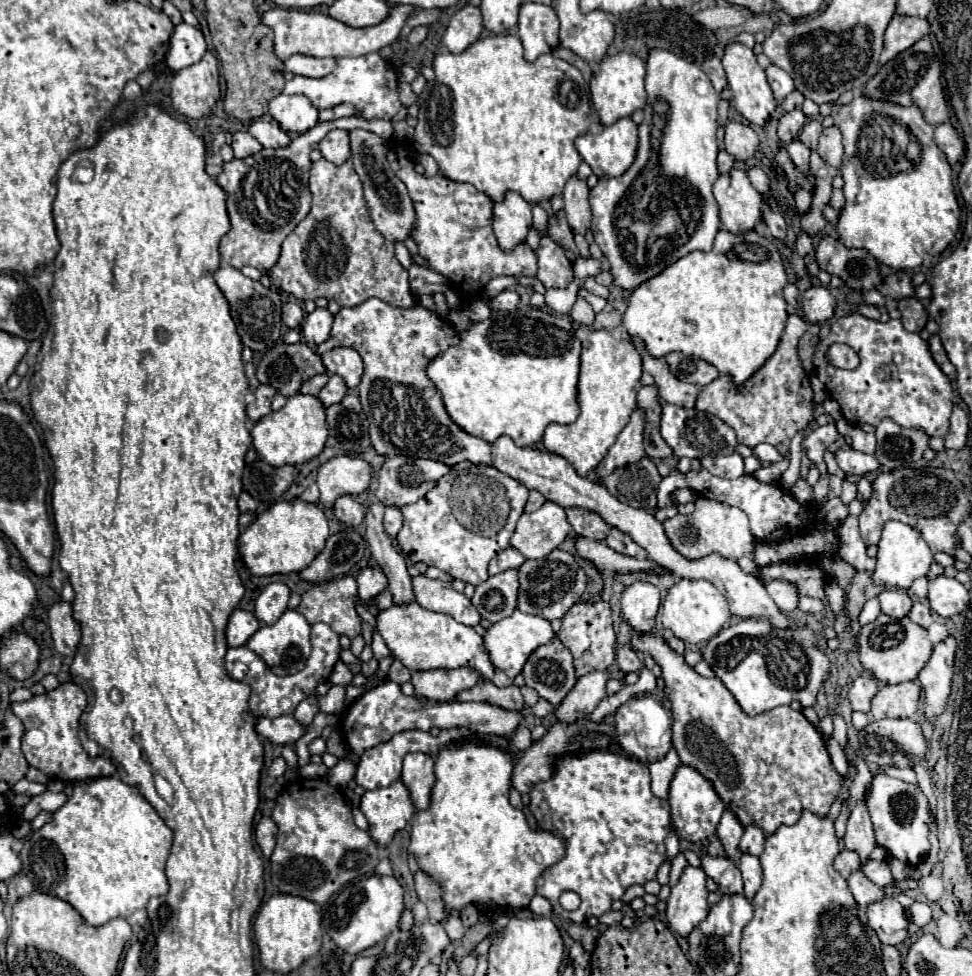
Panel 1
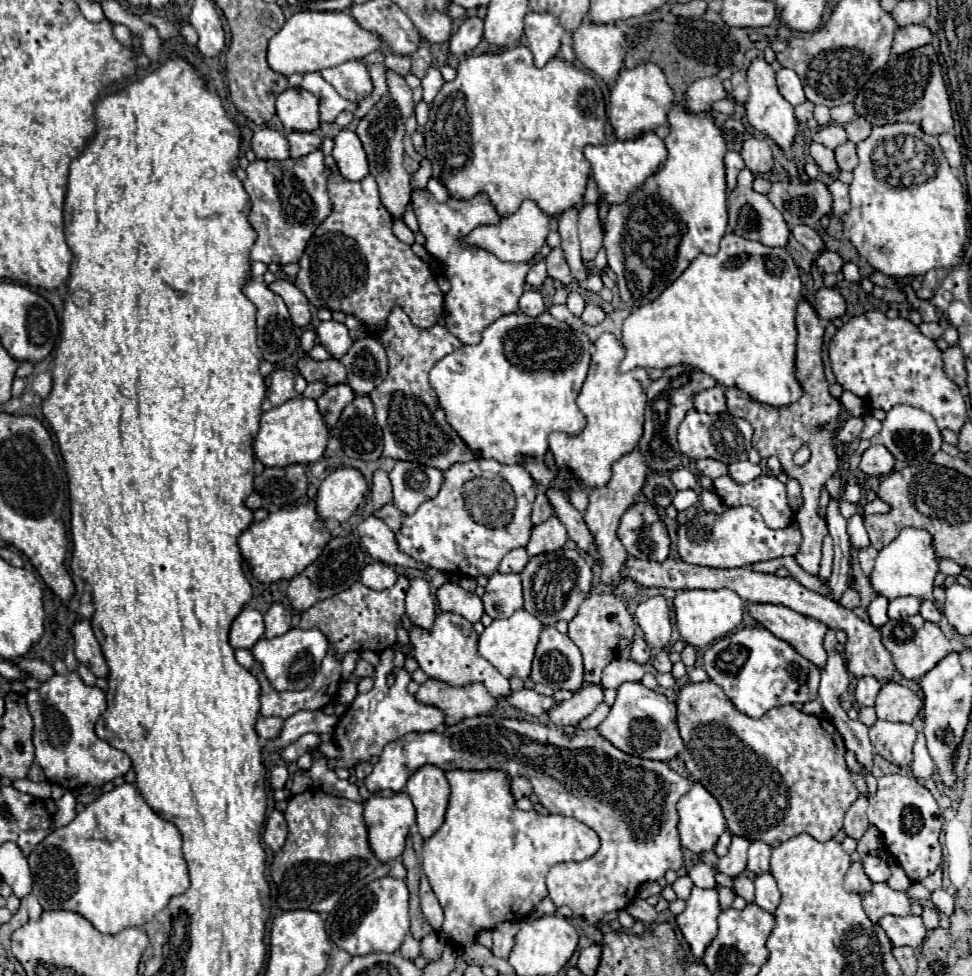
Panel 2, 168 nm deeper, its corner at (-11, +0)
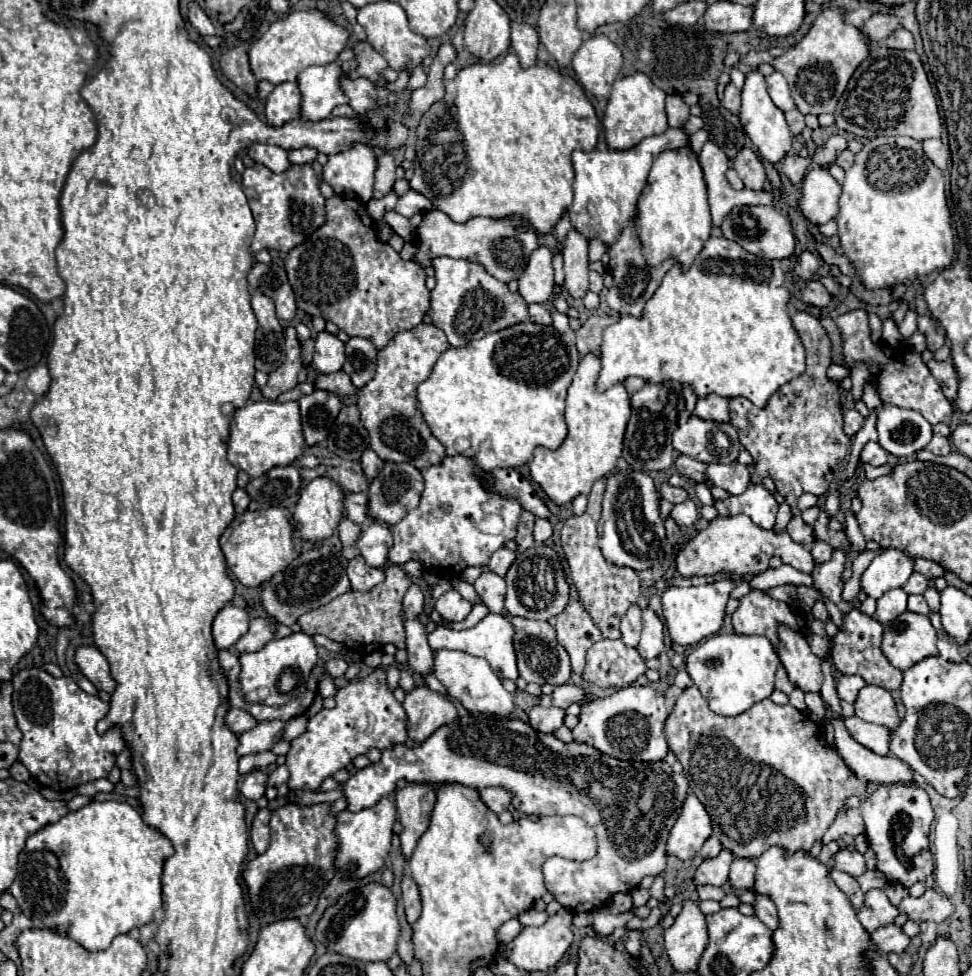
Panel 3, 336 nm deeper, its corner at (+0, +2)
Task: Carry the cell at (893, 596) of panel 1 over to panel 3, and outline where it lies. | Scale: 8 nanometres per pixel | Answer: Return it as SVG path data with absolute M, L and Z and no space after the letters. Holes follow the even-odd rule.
M904 589L886 591L886 595L878 599L878 609L874 613L874 619L880 623L888 623L890 619L896 619L906 611L906 601L908 601L908 595Z

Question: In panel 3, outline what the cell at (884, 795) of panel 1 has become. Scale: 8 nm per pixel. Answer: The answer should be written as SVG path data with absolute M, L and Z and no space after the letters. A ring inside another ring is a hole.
M890 783L878 785L868 799L860 803L860 813L866 823L866 839L876 853L876 867L886 875L886 881L900 883L904 887L924 881L932 873L932 853L928 847L930 823L934 811L928 793L914 783Z

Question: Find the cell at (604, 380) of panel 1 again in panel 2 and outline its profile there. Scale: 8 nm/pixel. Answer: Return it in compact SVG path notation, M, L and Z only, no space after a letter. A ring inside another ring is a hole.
M603 333L591 357L589 375L579 391L577 405L583 411L587 425L585 429L571 437L565 433L551 433L549 435L549 451L553 453L555 465L565 469L581 487L595 489L607 485L611 479L611 465L619 461L625 453L631 453L641 435L643 435L643 413L645 413L645 391L651 383L647 369L633 369L629 373L617 373L617 367L625 355L625 349L619 339L611 333Z

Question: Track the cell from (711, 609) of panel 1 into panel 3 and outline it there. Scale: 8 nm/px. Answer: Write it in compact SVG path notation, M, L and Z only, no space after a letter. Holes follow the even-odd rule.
M744 575L738 581L724 579L724 581L698 585L698 587L668 587L662 593L662 609L664 609L664 621L668 627L670 639L682 647L690 647L690 645L696 645L710 635L716 635L724 625L726 603L730 599L732 589L742 581L750 581L752 577L754 575Z

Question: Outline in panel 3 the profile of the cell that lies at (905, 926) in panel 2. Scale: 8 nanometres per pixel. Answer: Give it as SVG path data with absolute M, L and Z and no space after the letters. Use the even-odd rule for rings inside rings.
M894 923L878 927L870 937L872 937L874 945L878 947L878 951L884 953L884 955L902 953L910 943L910 937L902 931L902 927L894 925Z

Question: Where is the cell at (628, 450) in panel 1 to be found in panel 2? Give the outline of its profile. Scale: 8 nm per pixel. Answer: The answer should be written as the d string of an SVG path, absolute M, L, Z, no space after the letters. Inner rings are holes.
M635 449L629 455L621 457L615 465L613 465L613 475L611 481L605 487L597 487L591 489L589 493L589 507L583 515L585 525L589 527L593 541L597 545L597 553L599 553L599 565L601 565L601 583L609 585L609 587L617 587L619 581L623 579L623 565L627 561L627 551L621 545L619 537L617 537L617 527L619 527L619 519L625 513L625 509L629 505L633 505L635 497L639 497L641 487L645 483L645 475L647 475L647 465L641 457L641 453Z

